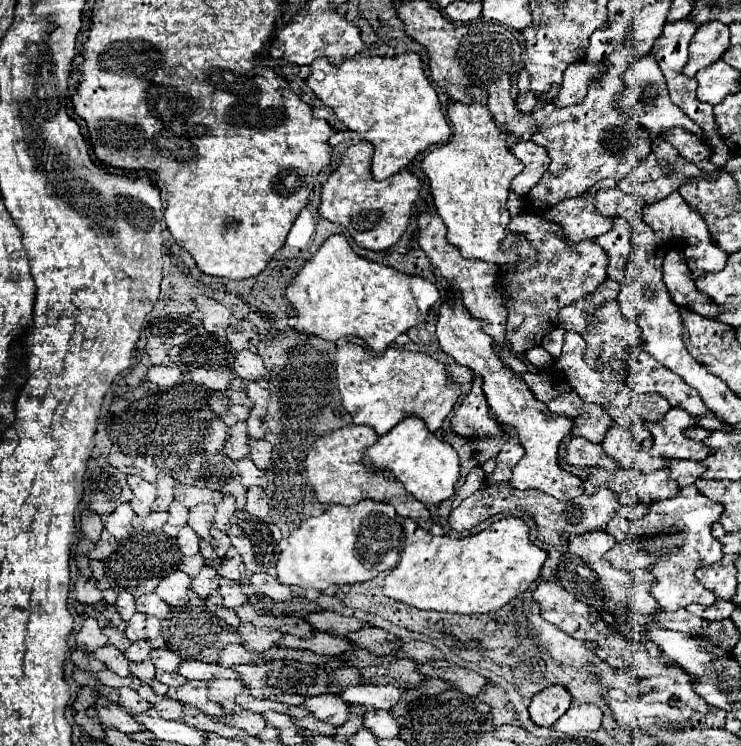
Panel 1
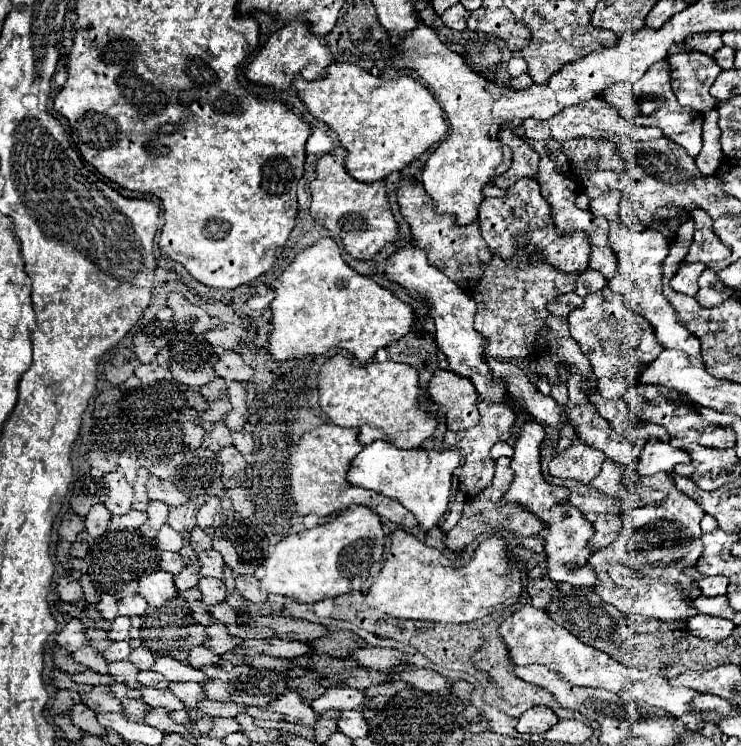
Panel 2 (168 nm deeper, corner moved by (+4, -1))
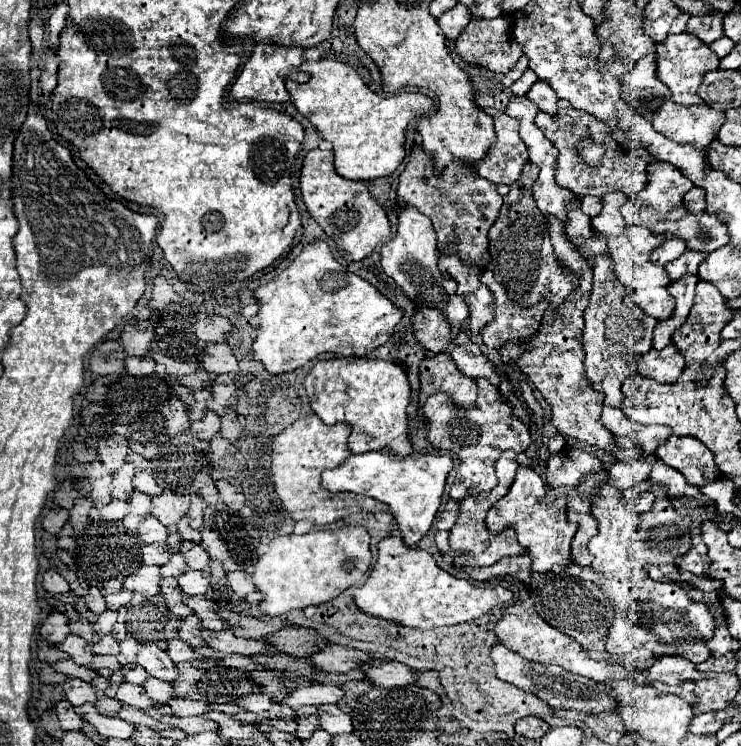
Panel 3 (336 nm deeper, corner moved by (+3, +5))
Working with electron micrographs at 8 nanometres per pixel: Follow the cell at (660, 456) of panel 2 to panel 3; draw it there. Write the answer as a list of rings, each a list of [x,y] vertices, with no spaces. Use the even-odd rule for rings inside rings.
[[[643,455],[641,459],[627,463],[627,461],[617,461],[611,469],[609,469],[609,483],[617,489],[629,489],[637,483],[641,483],[643,479],[647,479],[647,475],[651,473],[653,465],[659,461],[657,455]]]

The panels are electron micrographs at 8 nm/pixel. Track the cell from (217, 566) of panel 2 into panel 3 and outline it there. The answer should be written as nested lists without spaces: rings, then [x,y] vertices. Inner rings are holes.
[[[181,541],[179,551],[181,551],[181,555],[185,557],[185,561],[191,569],[207,569],[209,567],[211,557],[201,545],[197,545],[193,541]]]

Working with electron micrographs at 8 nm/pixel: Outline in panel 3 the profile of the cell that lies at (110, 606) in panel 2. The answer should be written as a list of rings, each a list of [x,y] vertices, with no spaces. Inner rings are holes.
[[[91,587],[89,589],[89,593],[87,593],[87,597],[85,597],[85,603],[87,603],[87,607],[93,611],[93,613],[103,613],[103,611],[107,611],[107,605],[105,605],[105,597],[101,595],[101,591],[97,589],[97,587]]]

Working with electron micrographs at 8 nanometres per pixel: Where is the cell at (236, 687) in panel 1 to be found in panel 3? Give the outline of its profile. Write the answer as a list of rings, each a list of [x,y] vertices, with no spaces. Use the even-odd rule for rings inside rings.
[[[149,677],[145,683],[143,683],[145,691],[149,693],[149,697],[157,703],[157,705],[165,705],[169,703],[175,695],[173,695],[173,685],[169,681],[163,681],[163,679],[155,679],[155,677]]]

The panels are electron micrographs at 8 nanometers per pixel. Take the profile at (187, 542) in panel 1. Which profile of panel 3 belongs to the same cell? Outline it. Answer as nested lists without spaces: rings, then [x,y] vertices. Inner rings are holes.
[[[147,517],[141,527],[137,529],[139,537],[145,541],[145,543],[165,543],[167,537],[169,537],[169,531],[165,525],[161,525],[155,517]]]

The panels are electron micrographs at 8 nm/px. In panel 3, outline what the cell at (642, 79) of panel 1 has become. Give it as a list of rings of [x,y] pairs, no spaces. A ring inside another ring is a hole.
[[[651,53],[651,55],[645,55],[643,59],[639,59],[635,63],[635,67],[623,77],[621,81],[621,97],[623,101],[633,107],[637,113],[641,113],[647,121],[651,121],[651,125],[663,133],[667,139],[675,141],[675,143],[681,143],[681,145],[693,145],[695,149],[703,151],[711,141],[713,141],[713,135],[719,131],[719,127],[723,125],[725,121],[725,113],[723,111],[717,111],[717,109],[711,109],[709,105],[705,103],[699,103],[699,105],[677,105],[673,99],[671,99],[671,93],[669,89],[665,89],[665,85],[657,79],[657,55]]]

